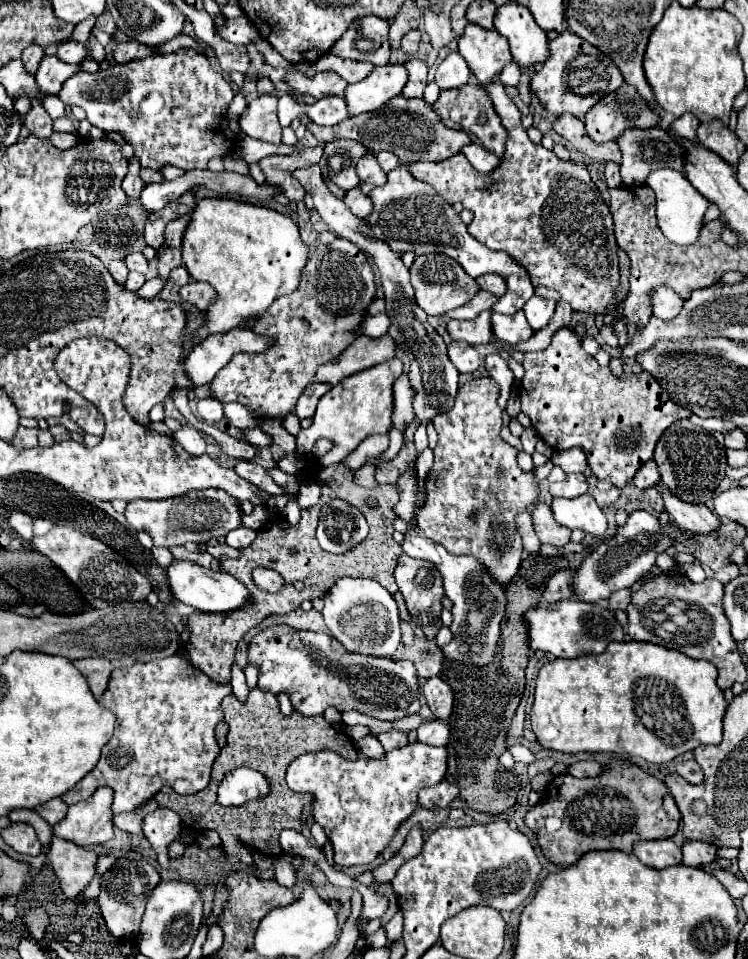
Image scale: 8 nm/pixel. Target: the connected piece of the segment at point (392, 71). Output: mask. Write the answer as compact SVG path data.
M384 65L376 67L364 81L352 83L346 87L344 99L348 105L348 115L360 115L374 109L380 109L386 101L400 95L408 81L404 65Z

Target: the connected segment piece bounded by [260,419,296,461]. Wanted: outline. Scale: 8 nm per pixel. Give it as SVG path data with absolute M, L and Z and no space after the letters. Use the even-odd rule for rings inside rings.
M268 419L268 421L264 421L264 425L262 425L260 429L264 429L266 433L270 433L270 435L272 435L274 443L270 445L270 449L272 449L272 455L274 455L274 459L276 459L276 461L278 461L284 453L288 453L288 451L294 451L294 449L296 449L296 437L288 435L288 431L280 425L280 421Z

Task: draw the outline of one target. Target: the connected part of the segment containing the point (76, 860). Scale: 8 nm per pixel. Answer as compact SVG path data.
M60 837L52 839L46 851L46 859L52 863L64 895L76 899L76 895L94 879L98 853L86 847L72 845Z

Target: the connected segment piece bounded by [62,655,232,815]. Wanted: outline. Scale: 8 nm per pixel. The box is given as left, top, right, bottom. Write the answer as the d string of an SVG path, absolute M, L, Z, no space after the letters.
M178 655L154 659L154 661L136 661L128 669L112 671L110 683L104 695L98 699L98 703L108 707L116 715L114 735L108 741L108 745L104 745L100 761L92 769L92 773L80 779L72 791L64 793L62 801L68 805L78 803L82 799L88 799L96 787L108 785L114 789L112 813L118 815L118 813L136 811L150 797L154 797L164 785L170 785L176 793L182 795L202 791L210 781L212 763L220 753L220 747L214 737L214 729L224 719L220 703L228 693L232 693L230 685L220 685L212 681L206 673L192 667L190 661Z

